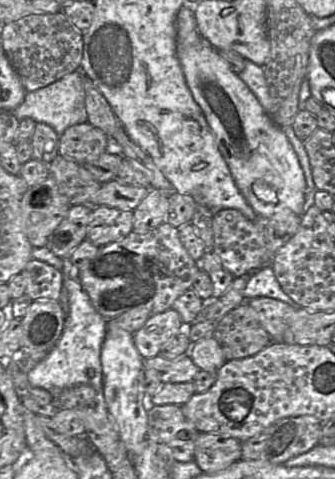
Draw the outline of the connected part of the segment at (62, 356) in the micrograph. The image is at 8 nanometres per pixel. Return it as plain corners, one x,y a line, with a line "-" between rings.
33,247
32,259
43,261
62,271
63,286
66,287
69,294
69,309
57,344
42,361
27,373
30,385
49,392
60,391
80,384
102,388
101,350
107,333
107,320
93,306
78,279
79,271
72,266
69,258
62,259
47,247

